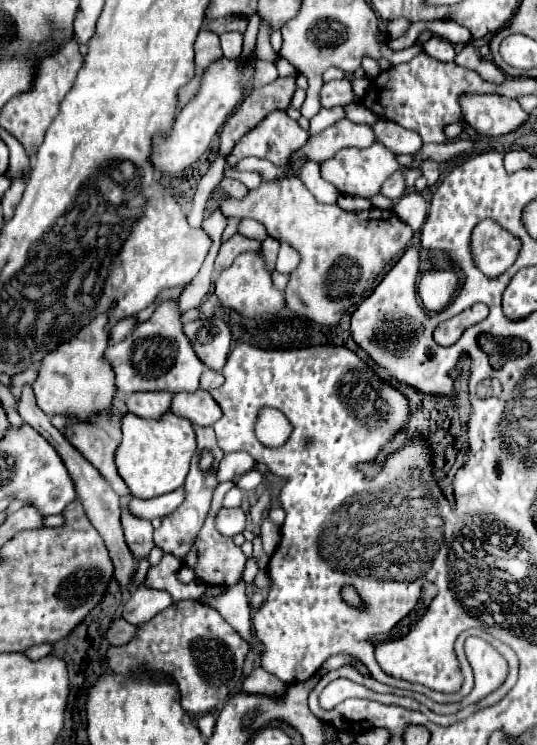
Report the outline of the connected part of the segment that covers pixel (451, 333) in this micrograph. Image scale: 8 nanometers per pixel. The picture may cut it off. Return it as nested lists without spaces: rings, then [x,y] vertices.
[[[475,303],[473,307],[461,311],[459,315],[455,315],[455,317],[439,323],[437,329],[435,329],[435,333],[433,333],[433,339],[435,339],[439,345],[453,345],[453,343],[463,335],[465,329],[469,329],[471,325],[483,321],[483,319],[487,317],[487,313],[489,313],[487,305]]]

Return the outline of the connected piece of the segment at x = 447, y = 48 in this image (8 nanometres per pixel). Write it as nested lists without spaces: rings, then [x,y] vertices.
[[[431,37],[431,39],[427,39],[425,43],[423,43],[423,51],[429,55],[429,57],[433,57],[433,59],[437,59],[437,61],[453,61],[455,59],[455,49],[453,49],[453,45],[447,41],[447,39],[443,39],[443,37]]]

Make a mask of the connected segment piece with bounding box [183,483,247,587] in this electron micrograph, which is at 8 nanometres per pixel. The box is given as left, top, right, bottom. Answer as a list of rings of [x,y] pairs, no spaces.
[[[219,483],[219,487],[213,491],[213,501],[211,501],[209,517],[207,517],[203,529],[199,531],[199,535],[197,535],[197,539],[195,539],[195,543],[193,543],[193,547],[191,547],[191,551],[189,551],[189,553],[185,555],[185,559],[183,559],[183,561],[185,561],[185,567],[193,569],[195,577],[201,579],[201,581],[207,583],[207,585],[229,587],[229,585],[237,583],[239,577],[241,577],[241,571],[243,571],[243,567],[245,567],[245,561],[247,561],[247,557],[245,557],[245,553],[241,551],[241,547],[237,547],[231,537],[225,537],[225,535],[221,535],[221,533],[215,529],[215,513],[217,513],[219,507],[221,507],[223,495],[225,495],[231,487],[233,487],[233,483]]]

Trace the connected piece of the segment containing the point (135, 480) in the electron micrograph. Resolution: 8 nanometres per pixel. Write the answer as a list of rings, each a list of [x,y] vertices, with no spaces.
[[[167,411],[159,419],[143,419],[133,413],[127,413],[123,417],[123,439],[115,453],[115,465],[133,497],[151,499],[175,491],[183,485],[193,451],[195,433],[193,425],[187,419],[177,417],[171,411]]]

